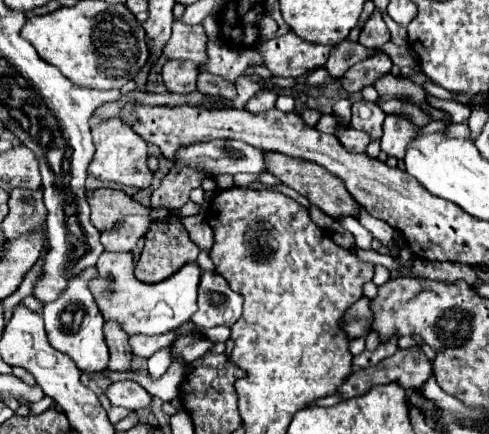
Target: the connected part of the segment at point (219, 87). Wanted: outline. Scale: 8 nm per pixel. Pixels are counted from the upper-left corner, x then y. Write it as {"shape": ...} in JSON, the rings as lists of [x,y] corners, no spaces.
{"shape":[[[202,71],[198,77],[198,91],[204,95],[210,95],[210,97],[224,97],[224,99],[236,97],[234,83],[228,83],[226,79],[222,79],[218,75],[210,75],[206,71]]]}

